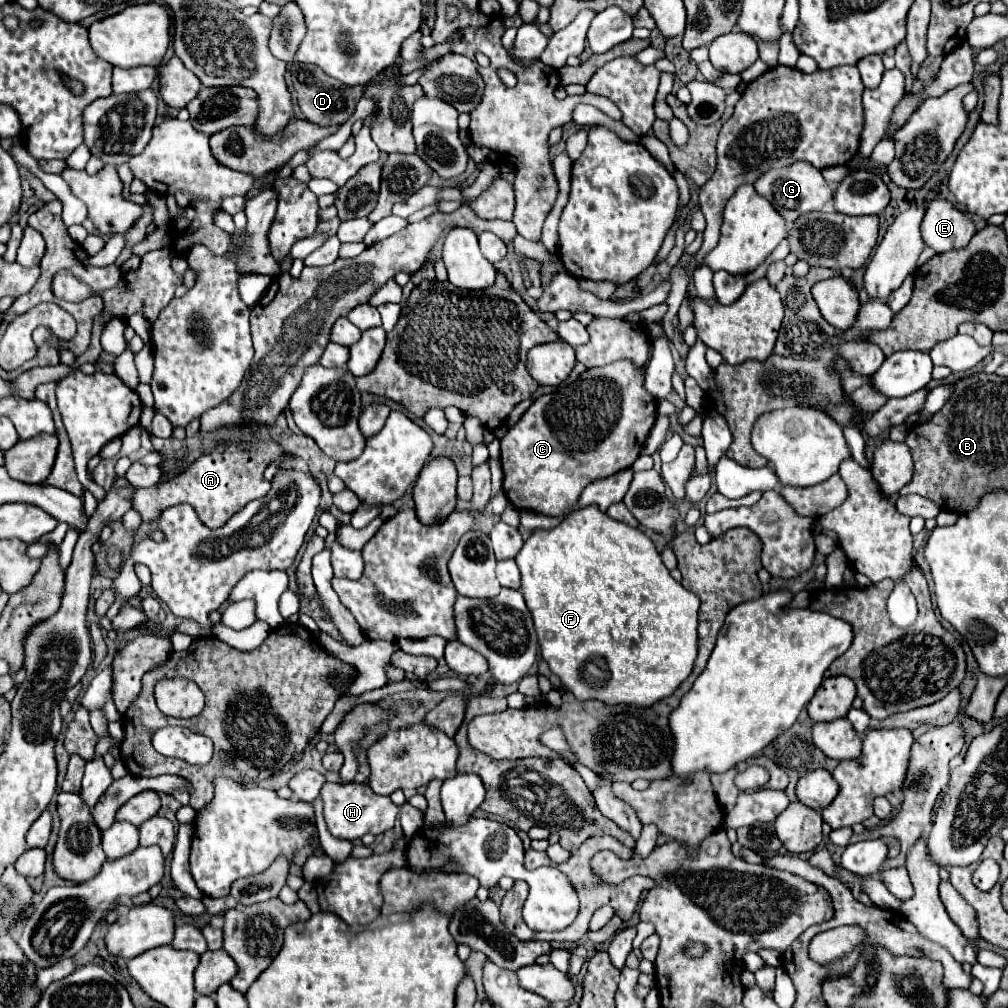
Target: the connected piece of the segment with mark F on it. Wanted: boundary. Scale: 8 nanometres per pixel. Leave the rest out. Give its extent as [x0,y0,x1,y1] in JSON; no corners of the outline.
[515,505,699,707]

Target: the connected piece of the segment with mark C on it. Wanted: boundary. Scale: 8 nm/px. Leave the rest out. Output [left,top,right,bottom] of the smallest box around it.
[501,361,657,517]

